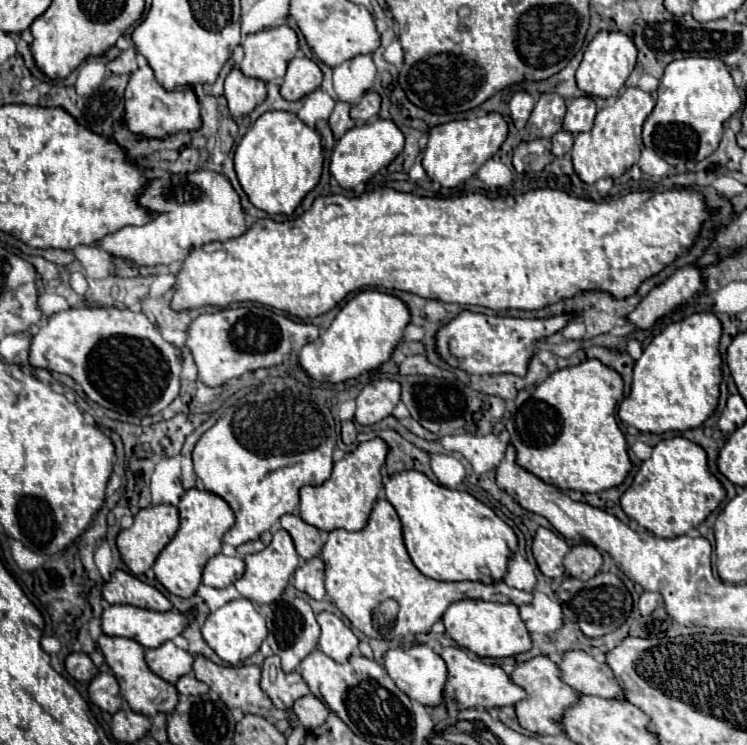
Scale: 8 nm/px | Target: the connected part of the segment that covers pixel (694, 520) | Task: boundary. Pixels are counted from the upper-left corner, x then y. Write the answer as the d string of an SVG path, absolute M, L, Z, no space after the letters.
M674 436L654 446L650 460L642 462L632 486L622 494L620 506L640 528L660 538L674 538L698 528L720 506L724 496L722 484L708 470L704 448L682 436Z

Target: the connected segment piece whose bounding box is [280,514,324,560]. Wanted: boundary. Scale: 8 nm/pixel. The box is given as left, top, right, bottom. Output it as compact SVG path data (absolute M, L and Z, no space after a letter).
M286 514L282 516L280 520L280 526L290 534L290 538L294 540L294 546L300 554L302 560L310 560L314 556L320 556L320 550L322 550L322 534L306 524L298 514Z

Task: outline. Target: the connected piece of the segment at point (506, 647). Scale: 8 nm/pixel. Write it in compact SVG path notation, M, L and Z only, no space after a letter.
M460 600L454 602L442 618L446 626L446 634L456 640L462 648L486 658L506 658L528 652L532 648L530 634L518 614L518 606L500 604L500 602L484 602L484 600Z

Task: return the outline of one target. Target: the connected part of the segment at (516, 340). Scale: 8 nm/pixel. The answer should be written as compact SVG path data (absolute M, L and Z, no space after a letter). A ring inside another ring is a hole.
M464 310L454 320L444 324L436 332L436 352L438 356L454 368L460 368L468 374L516 374L524 376L526 368L536 352L536 344L540 340L522 340L538 330L558 332L562 330L576 314L558 314L552 318L500 318L498 315L488 316L478 312ZM556 318L556 320L554 320Z

